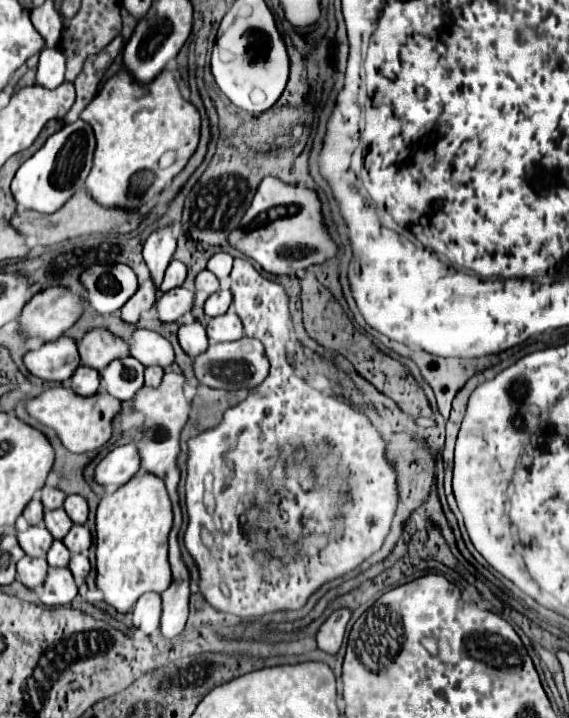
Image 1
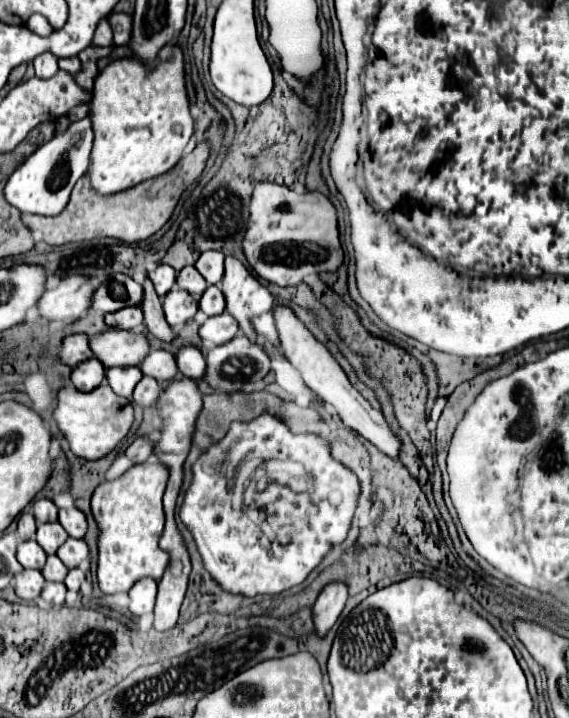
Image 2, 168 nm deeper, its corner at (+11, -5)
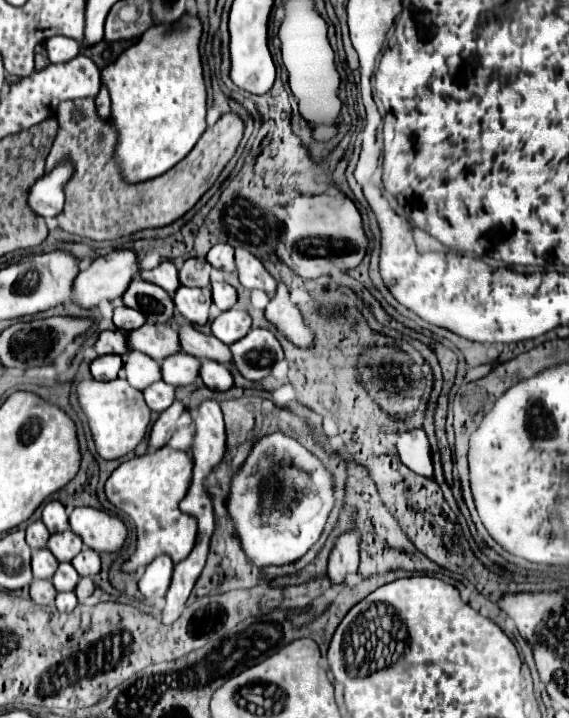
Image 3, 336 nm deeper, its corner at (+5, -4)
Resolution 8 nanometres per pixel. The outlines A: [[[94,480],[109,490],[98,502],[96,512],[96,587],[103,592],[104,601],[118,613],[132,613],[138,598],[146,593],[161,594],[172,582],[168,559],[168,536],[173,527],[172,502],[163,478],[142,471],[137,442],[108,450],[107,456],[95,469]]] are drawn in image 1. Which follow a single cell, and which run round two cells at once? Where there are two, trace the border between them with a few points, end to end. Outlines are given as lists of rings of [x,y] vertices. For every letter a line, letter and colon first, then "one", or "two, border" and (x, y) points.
A: two, border (141, 471), (120, 485), (109, 489)

